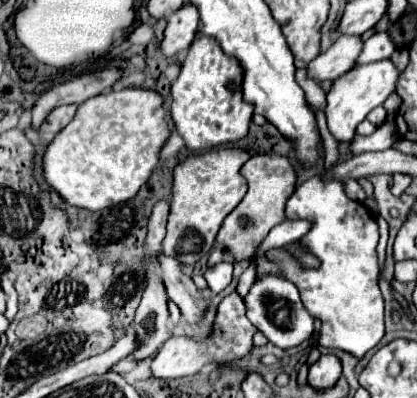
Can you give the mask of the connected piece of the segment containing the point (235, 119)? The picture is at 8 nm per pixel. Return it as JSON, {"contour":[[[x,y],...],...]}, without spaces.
{"contour":[[[199,37],[191,43],[181,73],[171,85],[171,99],[173,127],[191,151],[227,145],[249,133],[253,105],[245,103],[241,95],[241,67],[237,67],[237,63],[233,63],[233,59],[229,59],[209,37]]]}

